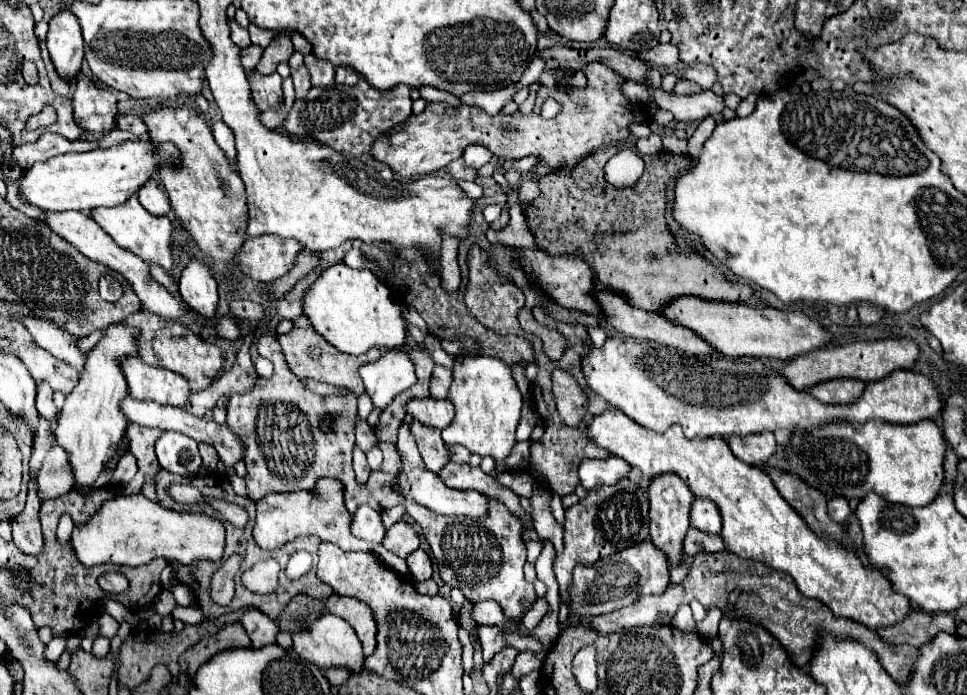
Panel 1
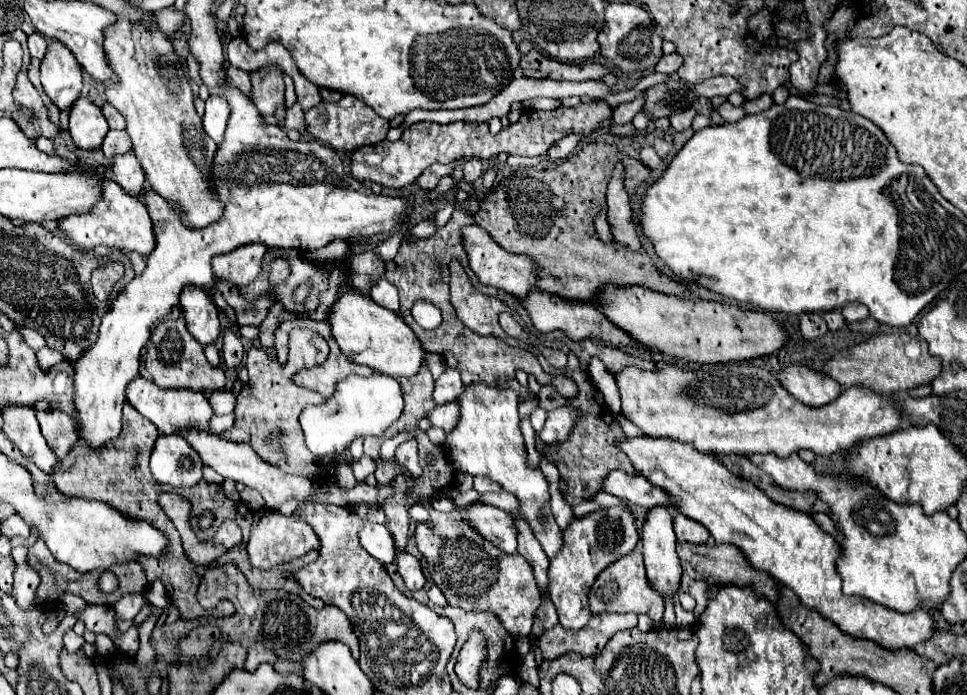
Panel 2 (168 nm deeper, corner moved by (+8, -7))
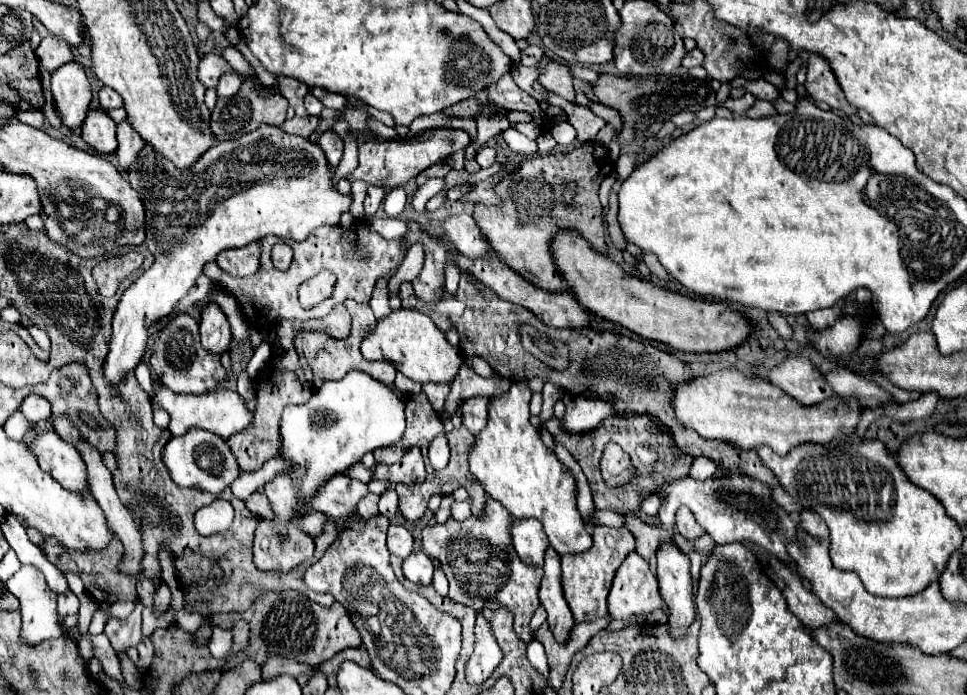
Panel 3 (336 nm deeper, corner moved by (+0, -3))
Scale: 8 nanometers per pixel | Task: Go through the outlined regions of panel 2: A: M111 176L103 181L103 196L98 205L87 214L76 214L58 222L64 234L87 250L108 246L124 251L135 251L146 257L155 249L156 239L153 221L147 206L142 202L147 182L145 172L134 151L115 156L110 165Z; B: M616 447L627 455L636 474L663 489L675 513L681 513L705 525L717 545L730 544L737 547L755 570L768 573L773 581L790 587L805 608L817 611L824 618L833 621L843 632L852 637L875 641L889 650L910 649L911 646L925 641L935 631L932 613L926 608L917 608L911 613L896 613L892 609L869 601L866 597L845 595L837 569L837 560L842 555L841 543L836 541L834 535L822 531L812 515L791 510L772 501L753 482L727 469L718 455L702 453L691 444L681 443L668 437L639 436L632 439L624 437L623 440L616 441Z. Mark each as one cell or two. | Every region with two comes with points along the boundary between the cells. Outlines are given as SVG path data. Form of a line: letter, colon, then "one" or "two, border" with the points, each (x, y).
A: two, border (111, 176), (125, 192), (141, 200)
B: one

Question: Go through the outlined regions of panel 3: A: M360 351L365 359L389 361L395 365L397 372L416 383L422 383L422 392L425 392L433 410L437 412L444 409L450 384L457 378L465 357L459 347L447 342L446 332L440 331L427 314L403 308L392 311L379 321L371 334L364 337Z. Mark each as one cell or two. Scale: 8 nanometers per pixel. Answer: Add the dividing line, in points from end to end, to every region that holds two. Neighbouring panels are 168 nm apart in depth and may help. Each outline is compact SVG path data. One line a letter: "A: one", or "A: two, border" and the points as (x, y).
A: two, border (422, 384), (427, 381), (449, 384)

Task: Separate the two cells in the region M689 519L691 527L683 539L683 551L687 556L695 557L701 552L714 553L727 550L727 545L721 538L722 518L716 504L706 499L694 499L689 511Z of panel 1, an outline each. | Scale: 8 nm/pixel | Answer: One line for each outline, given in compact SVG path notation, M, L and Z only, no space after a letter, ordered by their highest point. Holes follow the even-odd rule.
M694 499L689 511L691 527L707 534L722 533L722 518L717 505L706 499Z
M690 527L683 539L683 551L690 557L695 557L701 552L714 553L724 550L727 550L727 545L723 542L721 534L707 534L707 532Z

